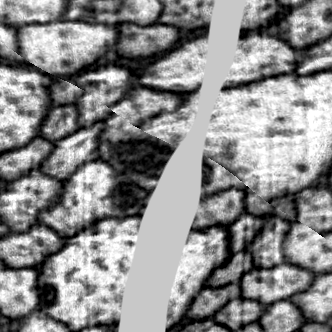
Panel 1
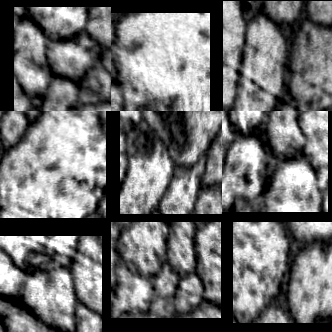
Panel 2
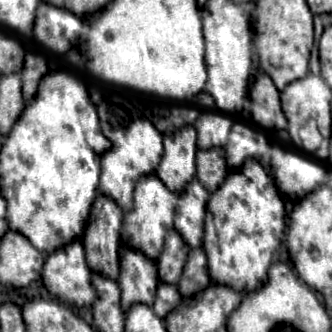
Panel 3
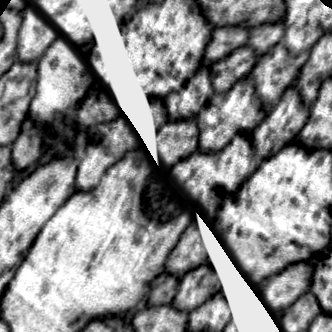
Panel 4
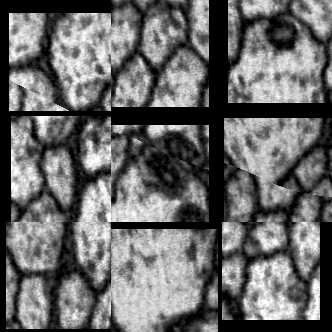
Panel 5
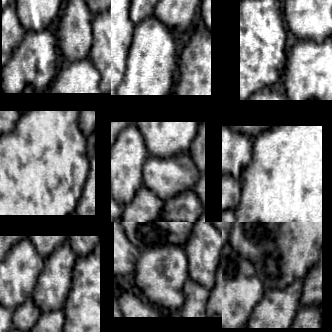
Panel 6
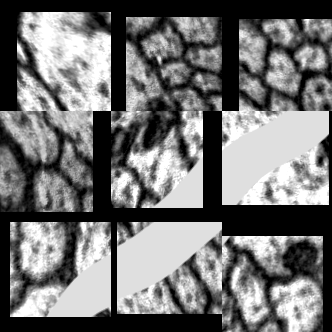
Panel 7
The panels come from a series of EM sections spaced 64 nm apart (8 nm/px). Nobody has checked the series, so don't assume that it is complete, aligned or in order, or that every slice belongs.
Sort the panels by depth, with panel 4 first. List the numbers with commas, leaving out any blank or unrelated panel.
4, 3, 1, 2, 6, 7, 5

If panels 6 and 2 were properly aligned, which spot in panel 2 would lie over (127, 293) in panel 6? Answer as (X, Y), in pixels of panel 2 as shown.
(14, 317)

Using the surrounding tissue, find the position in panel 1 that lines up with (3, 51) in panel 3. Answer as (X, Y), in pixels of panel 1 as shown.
(262, 288)

